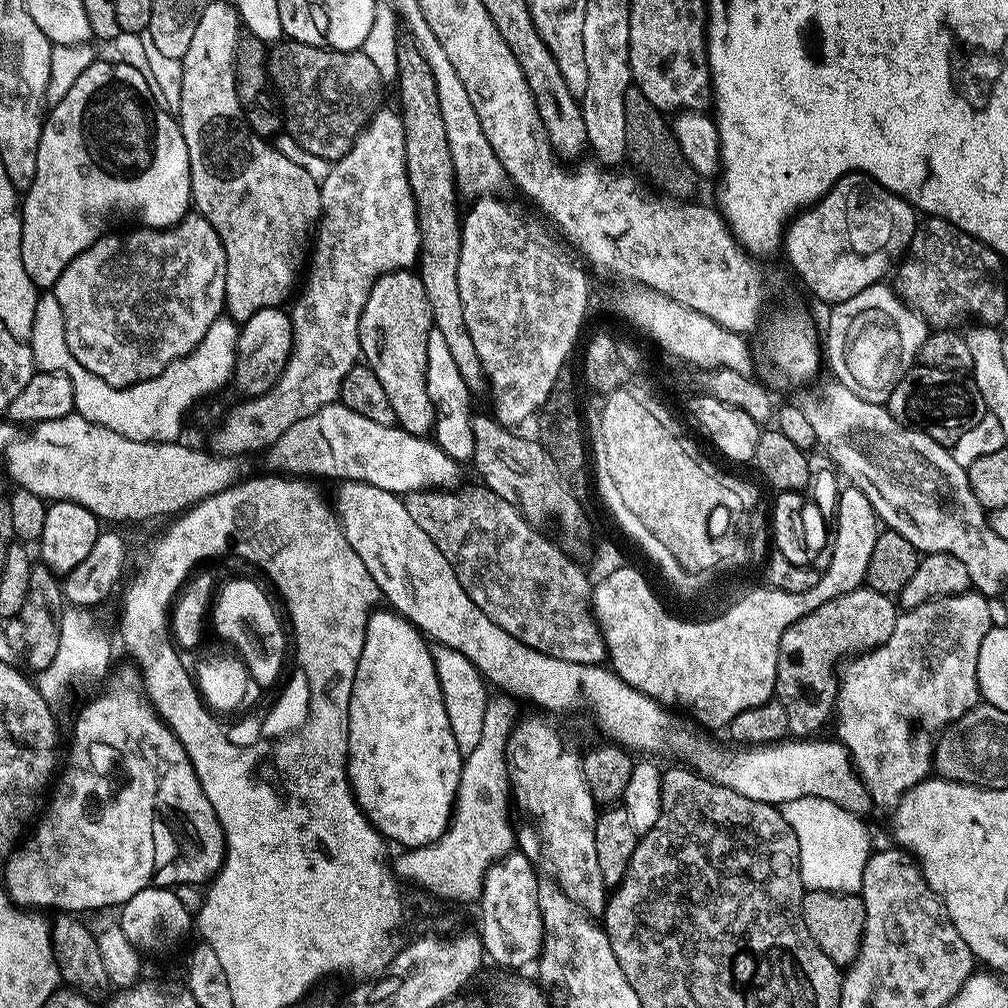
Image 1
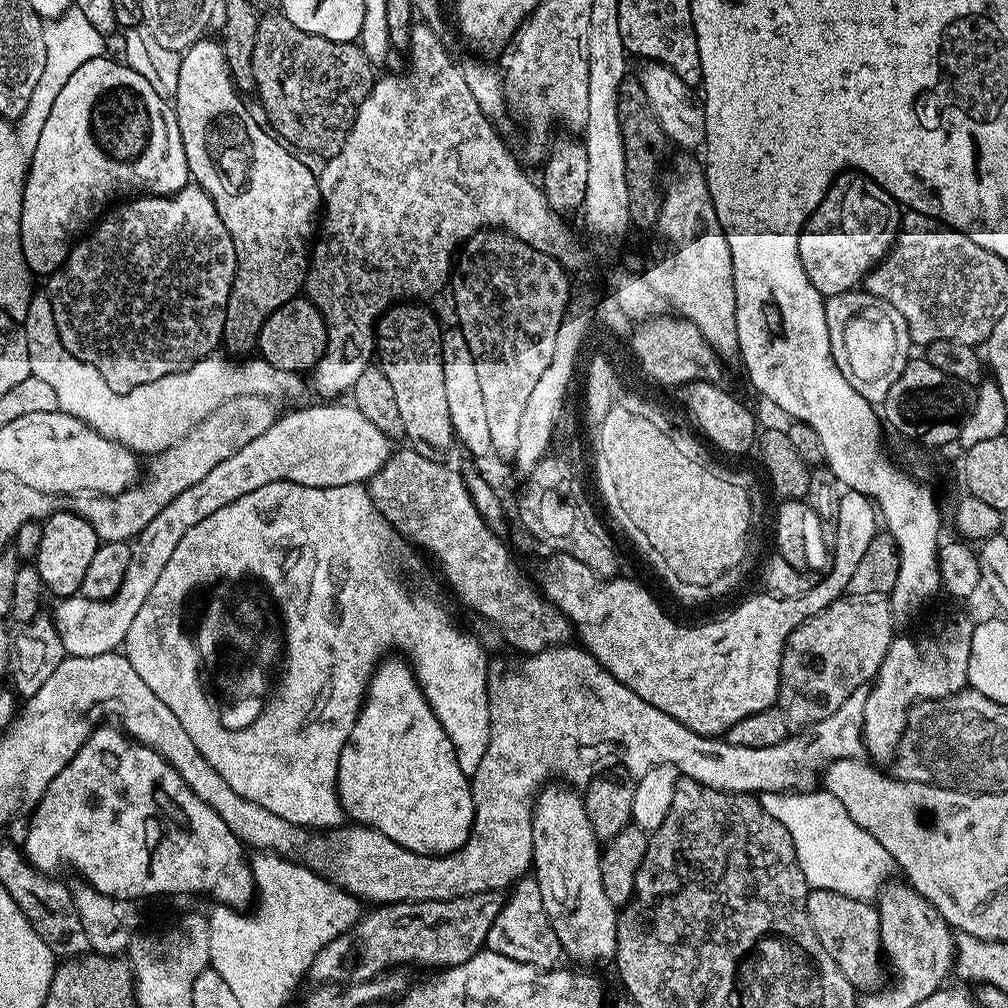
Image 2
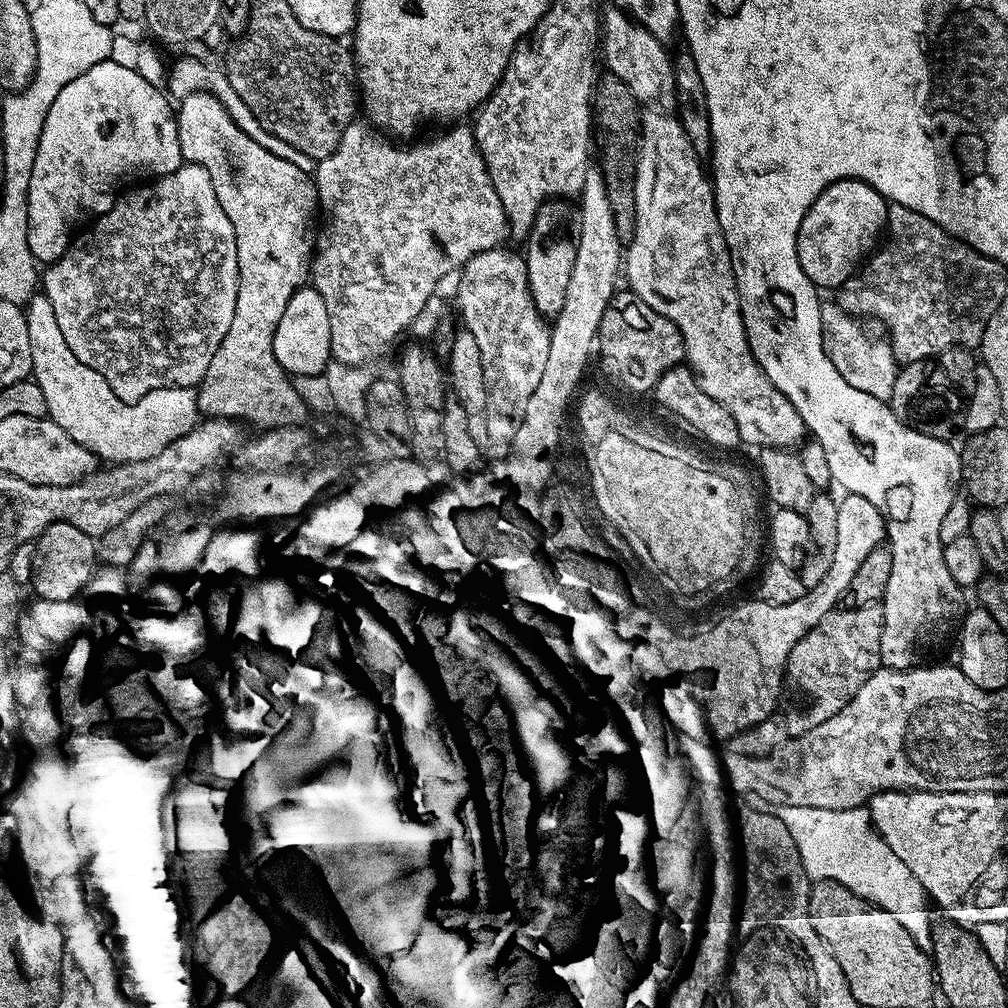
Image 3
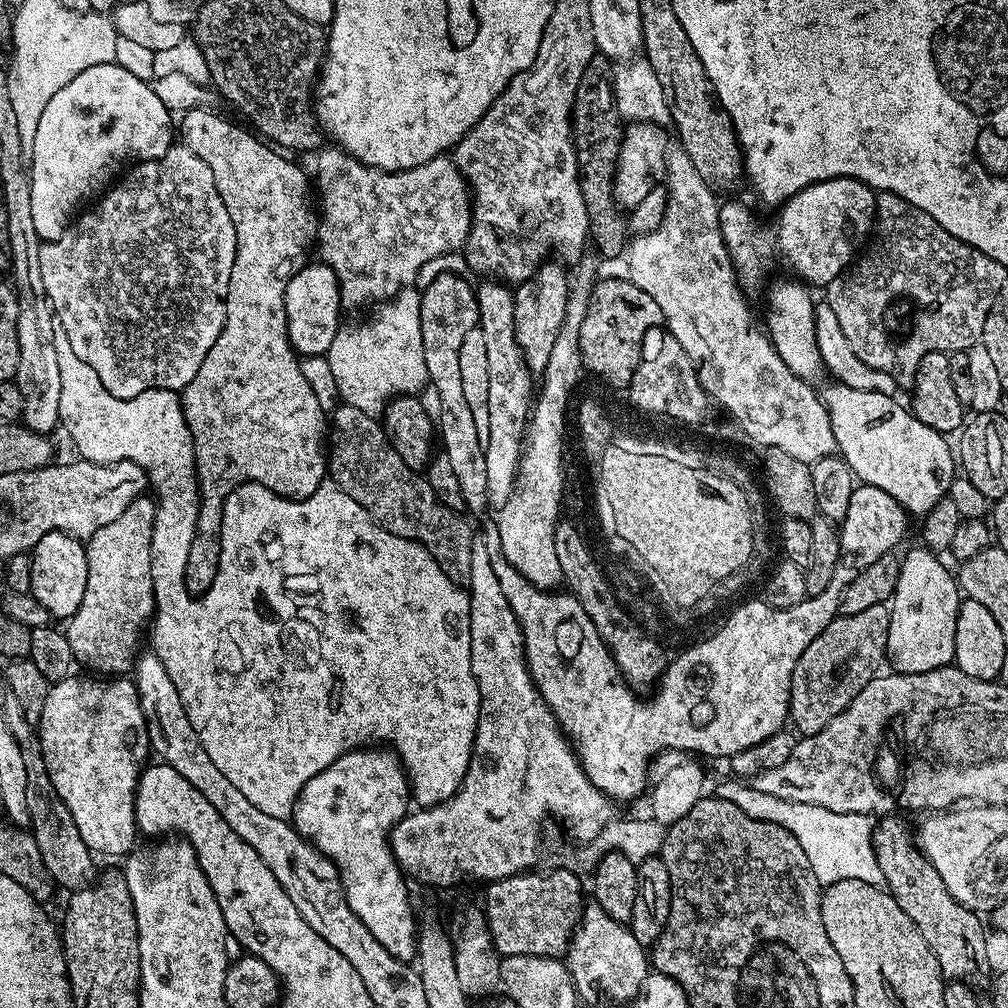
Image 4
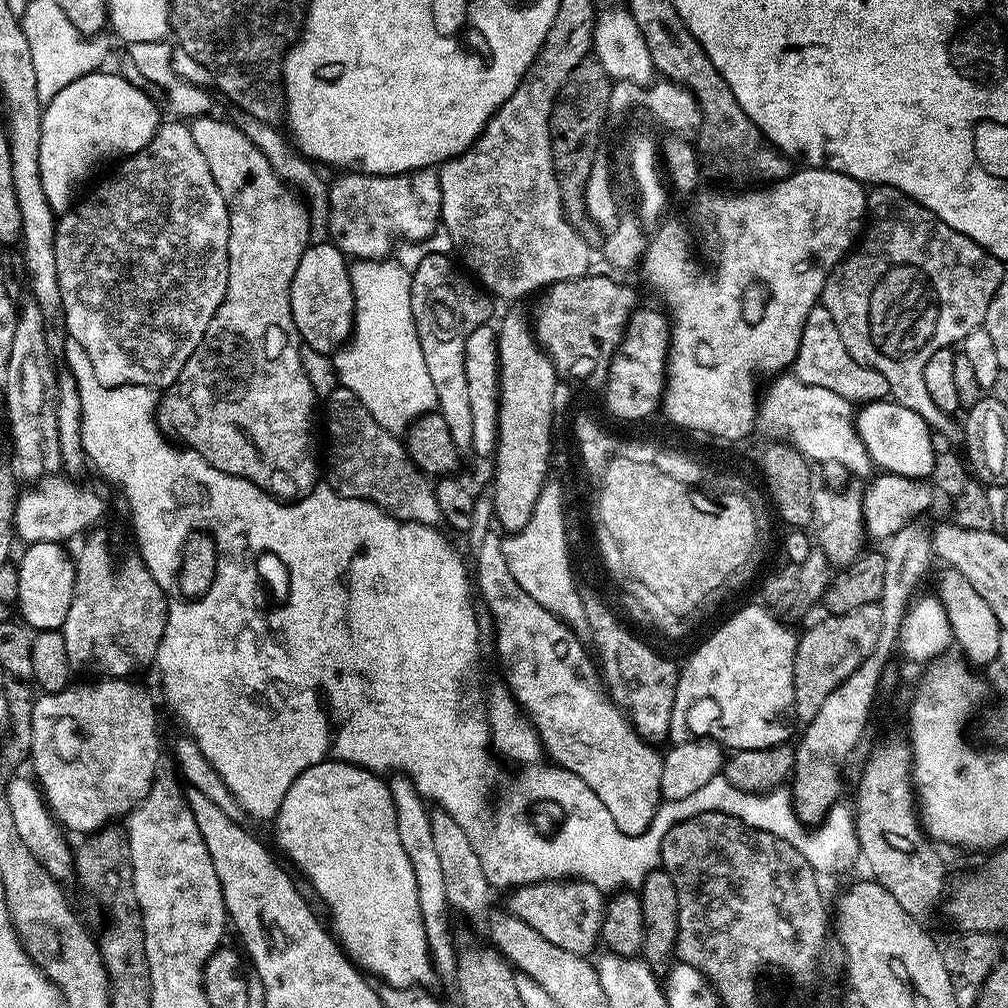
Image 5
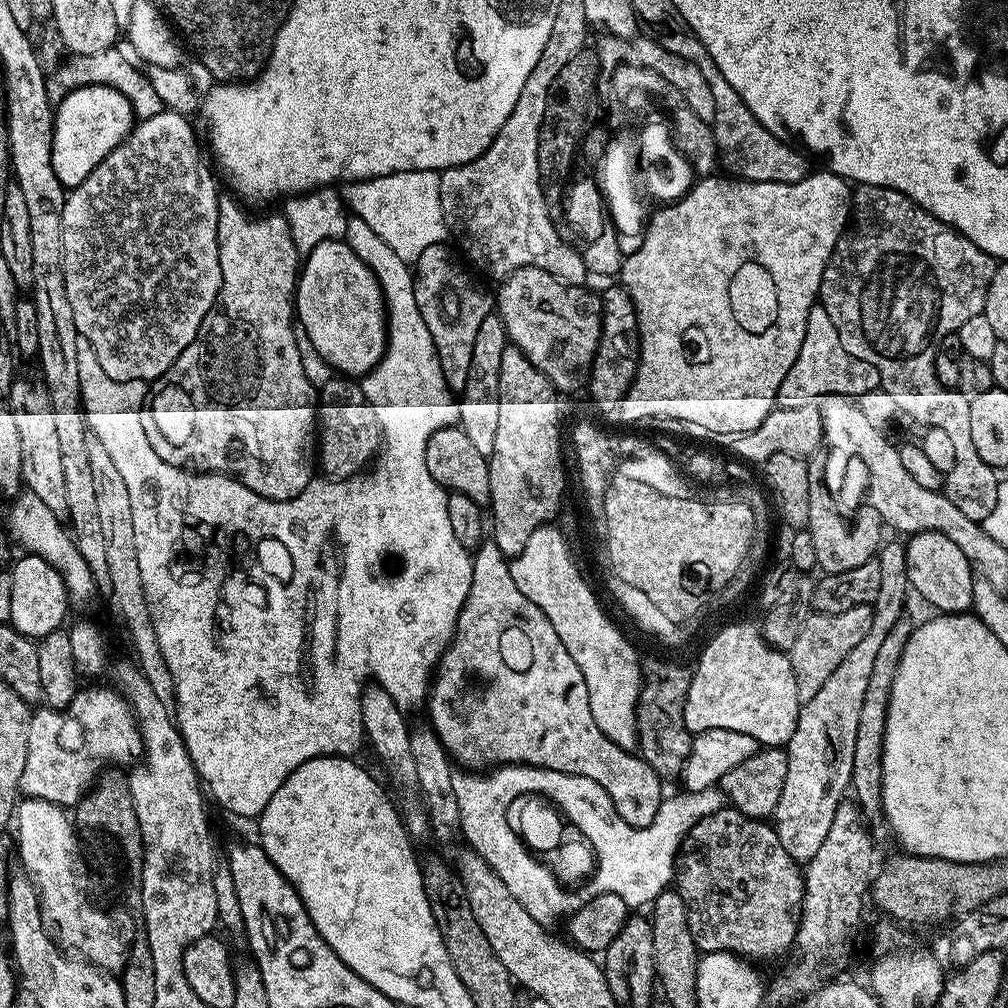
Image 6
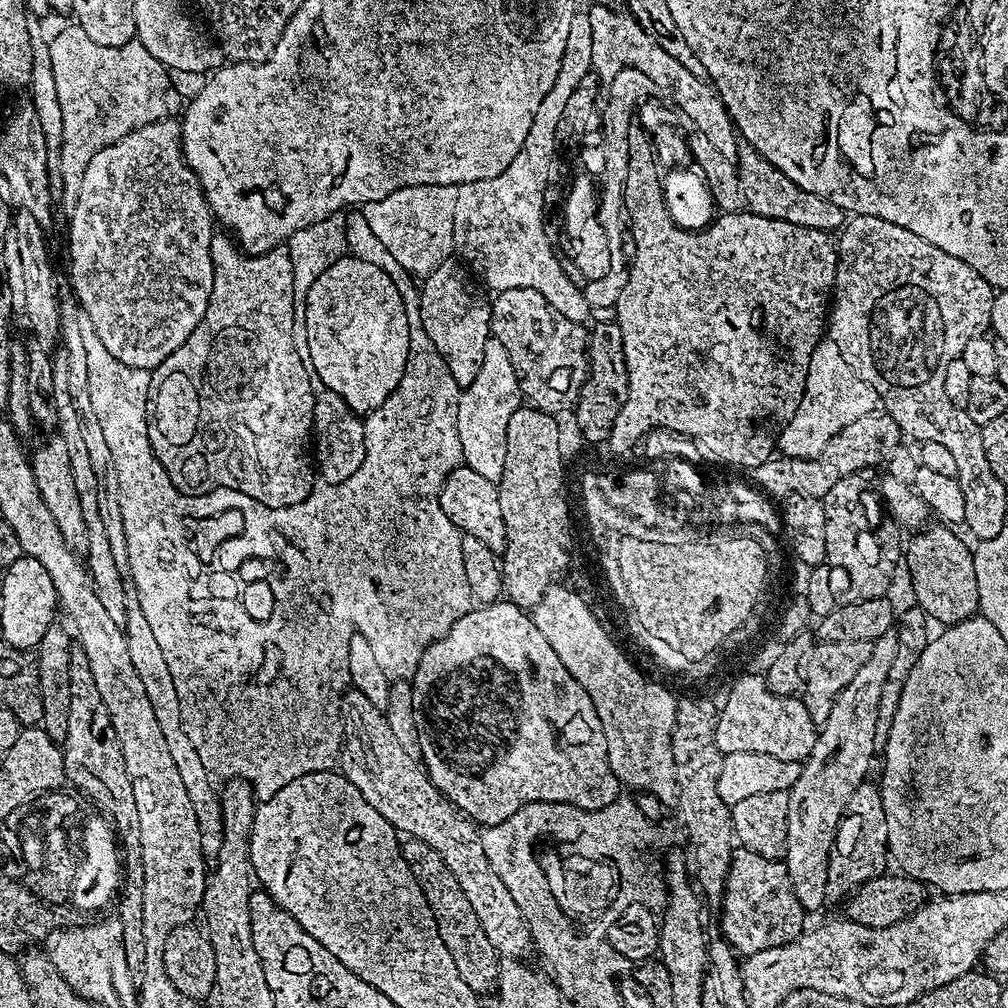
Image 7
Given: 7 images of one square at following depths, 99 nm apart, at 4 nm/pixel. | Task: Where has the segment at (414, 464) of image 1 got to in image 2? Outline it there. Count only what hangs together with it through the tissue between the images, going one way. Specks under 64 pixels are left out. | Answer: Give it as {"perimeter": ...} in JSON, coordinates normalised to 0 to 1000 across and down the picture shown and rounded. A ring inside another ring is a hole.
{"perimeter":[[[317,399],[307,405],[294,405],[291,409],[275,412],[272,423],[257,435],[252,435],[240,446],[235,446],[228,454],[216,458],[200,478],[192,478],[188,486],[181,486],[169,502],[164,502],[149,522],[130,537],[131,549],[124,573],[115,591],[107,595],[94,595],[83,590],[64,591],[57,594],[54,618],[62,641],[68,651],[93,653],[93,649],[116,646],[122,640],[129,621],[141,597],[149,593],[149,585],[161,573],[169,550],[177,546],[177,538],[187,524],[196,522],[200,514],[208,514],[212,506],[236,498],[244,490],[252,490],[268,478],[292,478],[300,482],[326,484],[327,482],[347,482],[361,480],[379,462],[391,447],[390,438],[375,425],[367,415],[359,411],[348,399]]]}

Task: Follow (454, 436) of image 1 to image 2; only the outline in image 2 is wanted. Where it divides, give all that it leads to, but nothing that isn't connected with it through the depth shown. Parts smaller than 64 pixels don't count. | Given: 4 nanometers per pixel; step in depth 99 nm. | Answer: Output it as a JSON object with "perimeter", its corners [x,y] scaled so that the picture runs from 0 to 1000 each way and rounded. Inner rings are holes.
{"perimeter":[[[454,323],[439,326],[438,372],[442,374],[442,400],[446,403],[446,419],[452,428],[452,436],[470,452],[485,451],[488,448],[486,426],[482,420],[482,406],[478,387],[474,380],[474,363],[470,351]]]}

